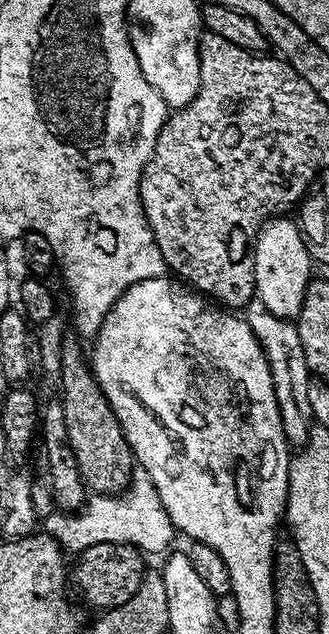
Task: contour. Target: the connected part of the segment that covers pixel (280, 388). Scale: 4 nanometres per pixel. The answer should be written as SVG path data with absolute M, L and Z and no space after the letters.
M260 301L250 302L243 318L253 330L257 344L261 346L261 352L269 362L269 372L273 378L273 388L281 410L281 424L285 430L286 440L293 445L294 443L308 444L311 439L309 423L311 424L313 419L313 410L309 404L311 372L305 363L303 345L299 341L296 326L290 320L275 317L275 313L268 311Z

